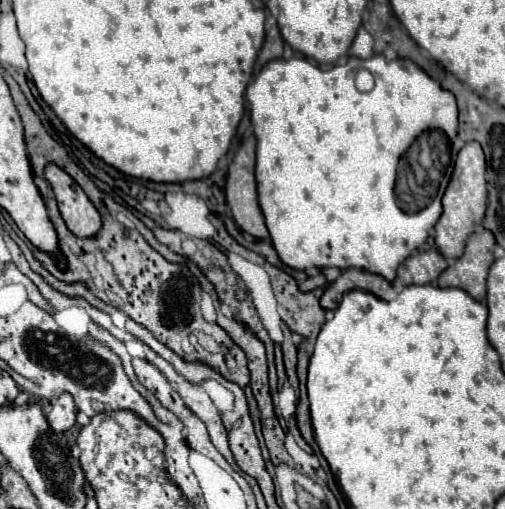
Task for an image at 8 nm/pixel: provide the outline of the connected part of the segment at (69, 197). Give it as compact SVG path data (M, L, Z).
M57 164L45 166L45 178L55 192L57 208L67 228L81 238L95 236L101 230L101 218L83 188Z

